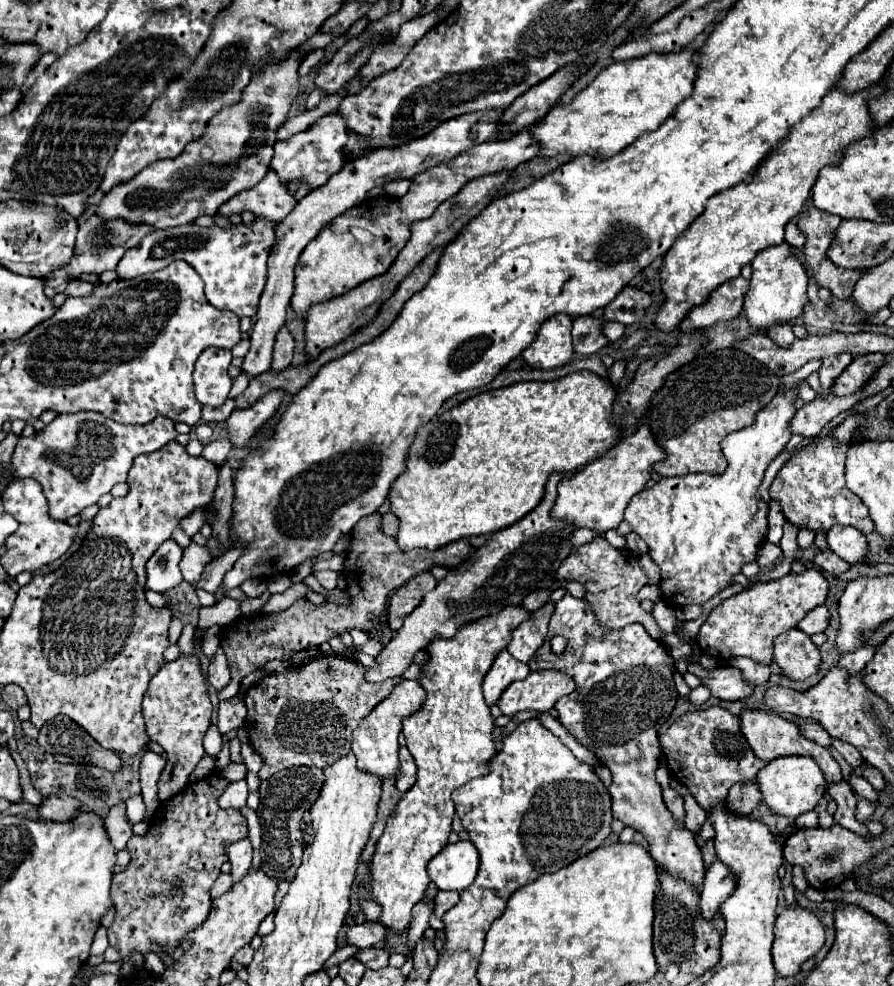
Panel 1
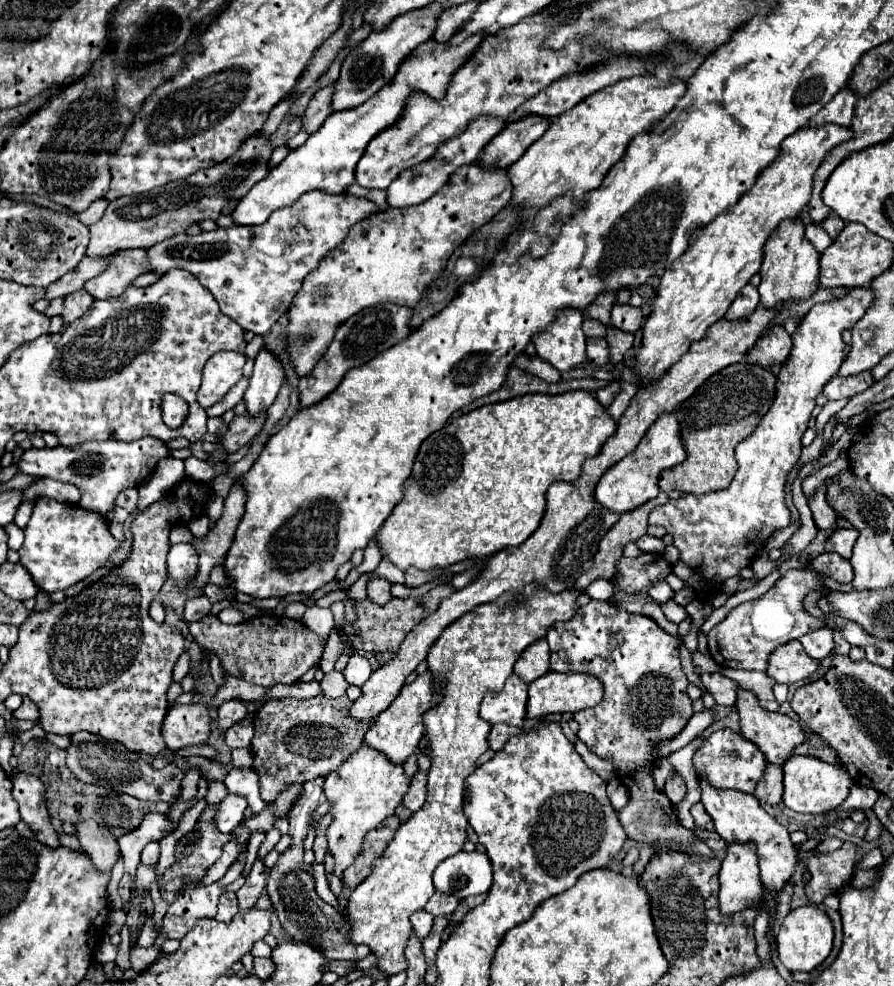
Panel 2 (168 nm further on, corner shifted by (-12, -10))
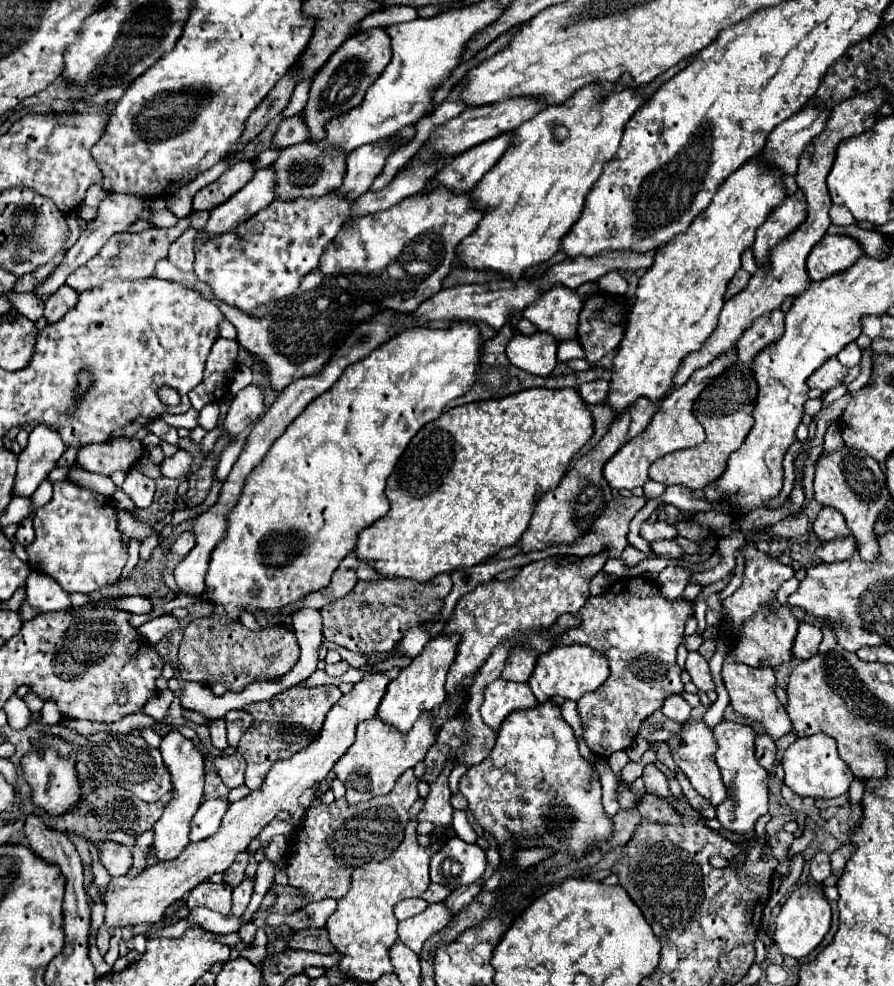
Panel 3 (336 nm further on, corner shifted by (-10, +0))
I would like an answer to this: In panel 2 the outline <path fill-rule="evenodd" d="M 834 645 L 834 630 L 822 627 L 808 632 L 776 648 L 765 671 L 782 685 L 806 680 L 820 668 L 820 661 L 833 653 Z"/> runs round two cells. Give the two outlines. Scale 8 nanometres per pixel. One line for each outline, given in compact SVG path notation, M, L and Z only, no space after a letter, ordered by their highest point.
M822 627L812 632L808 632L805 636L800 637L802 647L808 656L821 661L833 653L834 650L834 630Z
M800 639L790 640L772 652L765 670L769 677L782 685L810 678L820 668L820 661L808 656Z

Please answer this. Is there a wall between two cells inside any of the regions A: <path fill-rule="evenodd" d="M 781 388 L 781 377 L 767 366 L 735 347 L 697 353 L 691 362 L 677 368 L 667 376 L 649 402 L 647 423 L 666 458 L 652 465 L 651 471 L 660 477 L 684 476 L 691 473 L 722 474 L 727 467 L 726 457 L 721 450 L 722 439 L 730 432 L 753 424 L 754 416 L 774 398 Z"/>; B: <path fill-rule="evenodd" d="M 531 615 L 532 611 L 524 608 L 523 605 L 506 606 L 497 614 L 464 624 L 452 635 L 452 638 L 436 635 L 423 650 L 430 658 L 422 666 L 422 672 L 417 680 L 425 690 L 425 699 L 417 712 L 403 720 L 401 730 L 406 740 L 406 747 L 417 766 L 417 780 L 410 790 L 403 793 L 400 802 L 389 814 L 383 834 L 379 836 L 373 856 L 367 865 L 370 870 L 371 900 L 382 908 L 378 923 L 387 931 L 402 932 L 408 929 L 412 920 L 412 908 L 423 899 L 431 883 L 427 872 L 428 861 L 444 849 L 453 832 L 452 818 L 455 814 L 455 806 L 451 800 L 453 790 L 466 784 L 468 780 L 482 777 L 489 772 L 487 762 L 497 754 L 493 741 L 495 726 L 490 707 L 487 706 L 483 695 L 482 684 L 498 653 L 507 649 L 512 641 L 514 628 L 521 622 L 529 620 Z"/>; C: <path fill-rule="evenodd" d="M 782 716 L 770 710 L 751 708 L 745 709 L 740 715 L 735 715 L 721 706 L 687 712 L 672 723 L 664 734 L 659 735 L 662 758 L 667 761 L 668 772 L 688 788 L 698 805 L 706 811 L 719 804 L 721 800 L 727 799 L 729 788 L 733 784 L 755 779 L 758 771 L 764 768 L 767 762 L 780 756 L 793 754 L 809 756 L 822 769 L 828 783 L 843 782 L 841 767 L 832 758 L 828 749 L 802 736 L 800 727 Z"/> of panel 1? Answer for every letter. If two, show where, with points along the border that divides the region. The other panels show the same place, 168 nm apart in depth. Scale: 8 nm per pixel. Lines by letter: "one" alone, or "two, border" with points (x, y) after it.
A: one
B: one
C: two, border (739, 715), (739, 727), (747, 744), (766, 762)

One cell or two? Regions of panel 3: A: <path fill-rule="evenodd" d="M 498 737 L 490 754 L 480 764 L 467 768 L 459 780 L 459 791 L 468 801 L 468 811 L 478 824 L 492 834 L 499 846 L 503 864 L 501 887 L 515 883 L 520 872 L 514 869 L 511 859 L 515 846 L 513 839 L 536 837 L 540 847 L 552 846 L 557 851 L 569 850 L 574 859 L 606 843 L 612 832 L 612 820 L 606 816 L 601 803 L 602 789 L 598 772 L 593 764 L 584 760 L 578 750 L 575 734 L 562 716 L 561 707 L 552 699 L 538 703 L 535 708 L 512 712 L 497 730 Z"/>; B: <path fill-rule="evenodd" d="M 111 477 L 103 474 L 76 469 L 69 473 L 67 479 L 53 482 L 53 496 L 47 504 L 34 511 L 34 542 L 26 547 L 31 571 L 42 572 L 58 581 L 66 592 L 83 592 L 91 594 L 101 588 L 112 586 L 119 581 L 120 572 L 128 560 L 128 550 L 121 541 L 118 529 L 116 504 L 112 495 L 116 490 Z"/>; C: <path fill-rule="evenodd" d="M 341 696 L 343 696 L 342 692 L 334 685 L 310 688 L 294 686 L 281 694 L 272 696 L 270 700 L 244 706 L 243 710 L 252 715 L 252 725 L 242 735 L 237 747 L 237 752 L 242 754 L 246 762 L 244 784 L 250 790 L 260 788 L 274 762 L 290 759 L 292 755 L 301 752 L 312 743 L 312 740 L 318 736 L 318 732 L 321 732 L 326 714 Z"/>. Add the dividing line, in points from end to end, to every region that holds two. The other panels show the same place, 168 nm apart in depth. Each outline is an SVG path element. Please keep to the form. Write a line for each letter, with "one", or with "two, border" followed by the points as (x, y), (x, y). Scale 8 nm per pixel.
A: one
B: two, border (67, 479), (89, 488), (111, 496)
C: one

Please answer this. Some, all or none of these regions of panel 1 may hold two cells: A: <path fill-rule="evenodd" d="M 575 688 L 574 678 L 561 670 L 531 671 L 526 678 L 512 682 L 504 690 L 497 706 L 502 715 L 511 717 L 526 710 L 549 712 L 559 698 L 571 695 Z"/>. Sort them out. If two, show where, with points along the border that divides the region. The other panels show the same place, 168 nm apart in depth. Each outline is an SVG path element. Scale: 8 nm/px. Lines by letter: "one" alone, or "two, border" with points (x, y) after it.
A: one

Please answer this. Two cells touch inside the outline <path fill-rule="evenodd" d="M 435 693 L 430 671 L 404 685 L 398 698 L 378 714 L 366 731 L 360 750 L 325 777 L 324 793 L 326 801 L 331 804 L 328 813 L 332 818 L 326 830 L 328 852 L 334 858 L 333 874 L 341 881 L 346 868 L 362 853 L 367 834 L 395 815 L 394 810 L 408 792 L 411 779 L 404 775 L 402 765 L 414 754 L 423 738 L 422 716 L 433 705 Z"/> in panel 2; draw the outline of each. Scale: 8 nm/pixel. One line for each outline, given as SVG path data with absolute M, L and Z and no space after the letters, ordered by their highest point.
M430 671L423 672L416 680L406 684L400 690L398 698L393 700L384 711L378 714L370 729L364 735L364 745L377 750L390 759L394 765L403 765L407 758L414 754L424 734L424 723L422 716L433 705L436 689L433 687L433 677Z
M365 745L325 777L324 793L331 804L328 813L332 818L326 830L328 852L334 858L333 874L341 881L346 868L362 853L367 834L395 815L394 810L402 803L410 782L402 765L394 765L384 754Z

